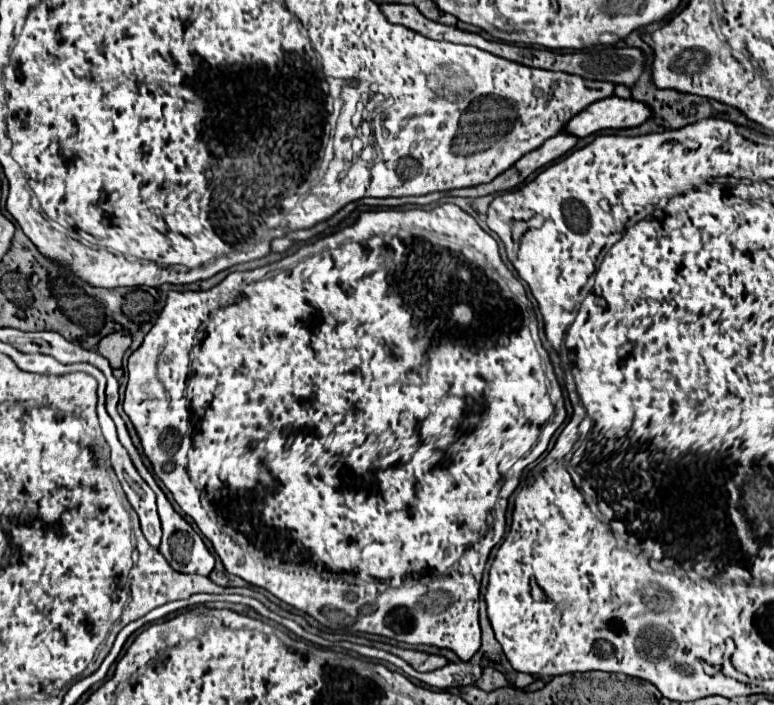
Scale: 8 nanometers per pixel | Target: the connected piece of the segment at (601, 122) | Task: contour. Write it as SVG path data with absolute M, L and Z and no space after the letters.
M608 96L574 116L574 120L566 124L566 132L584 138L604 128L634 128L644 124L650 116L652 108L634 98Z

